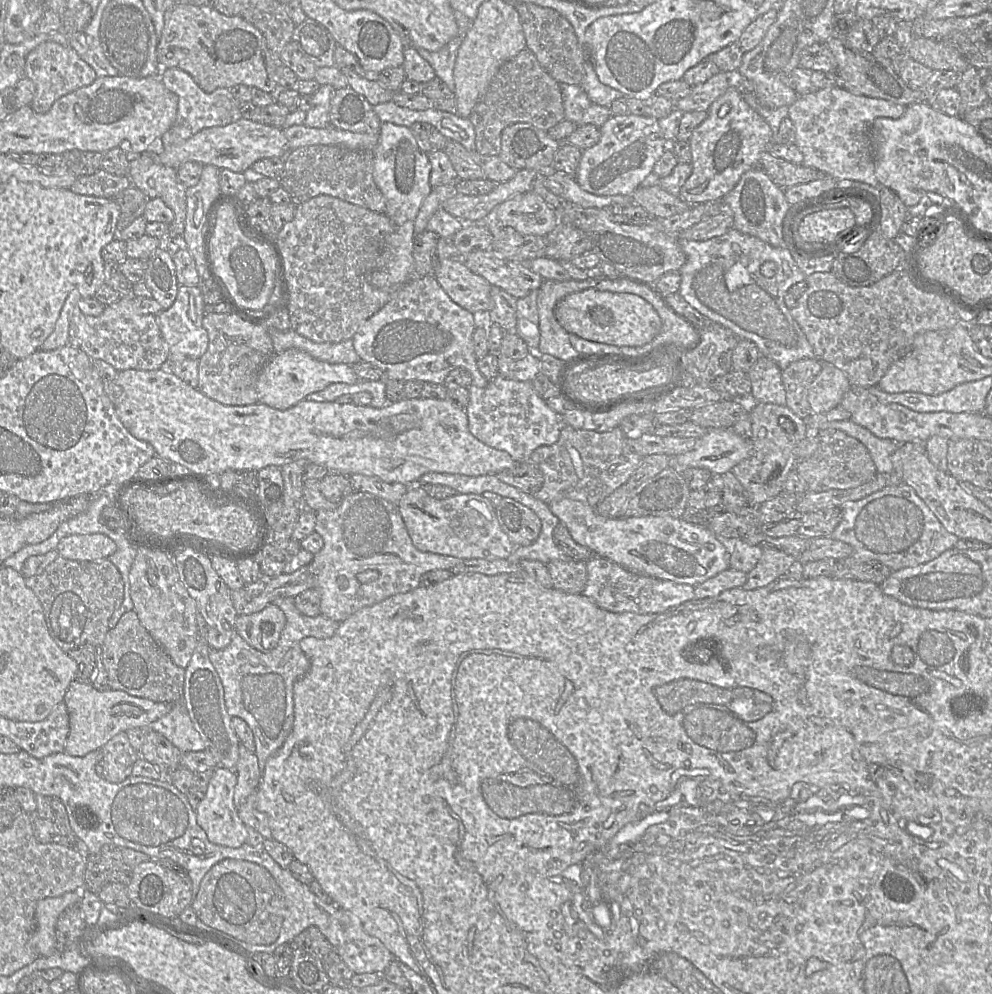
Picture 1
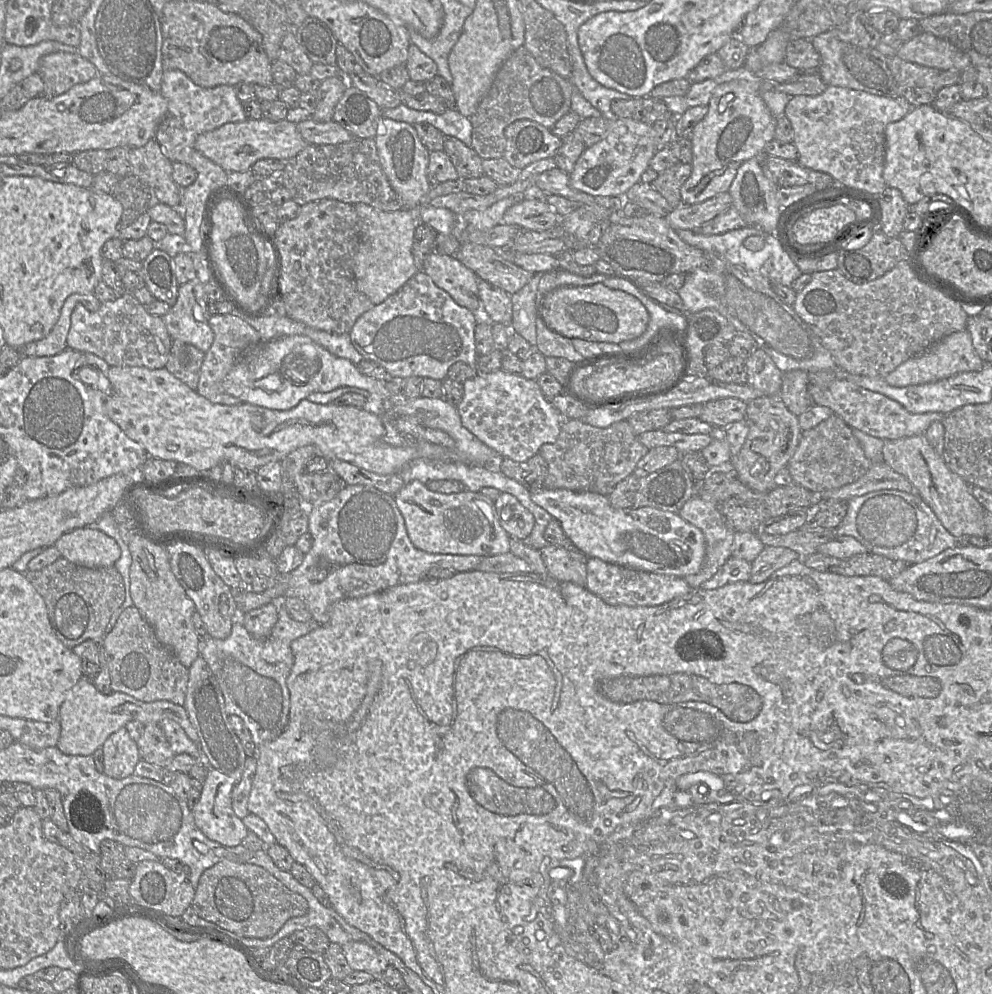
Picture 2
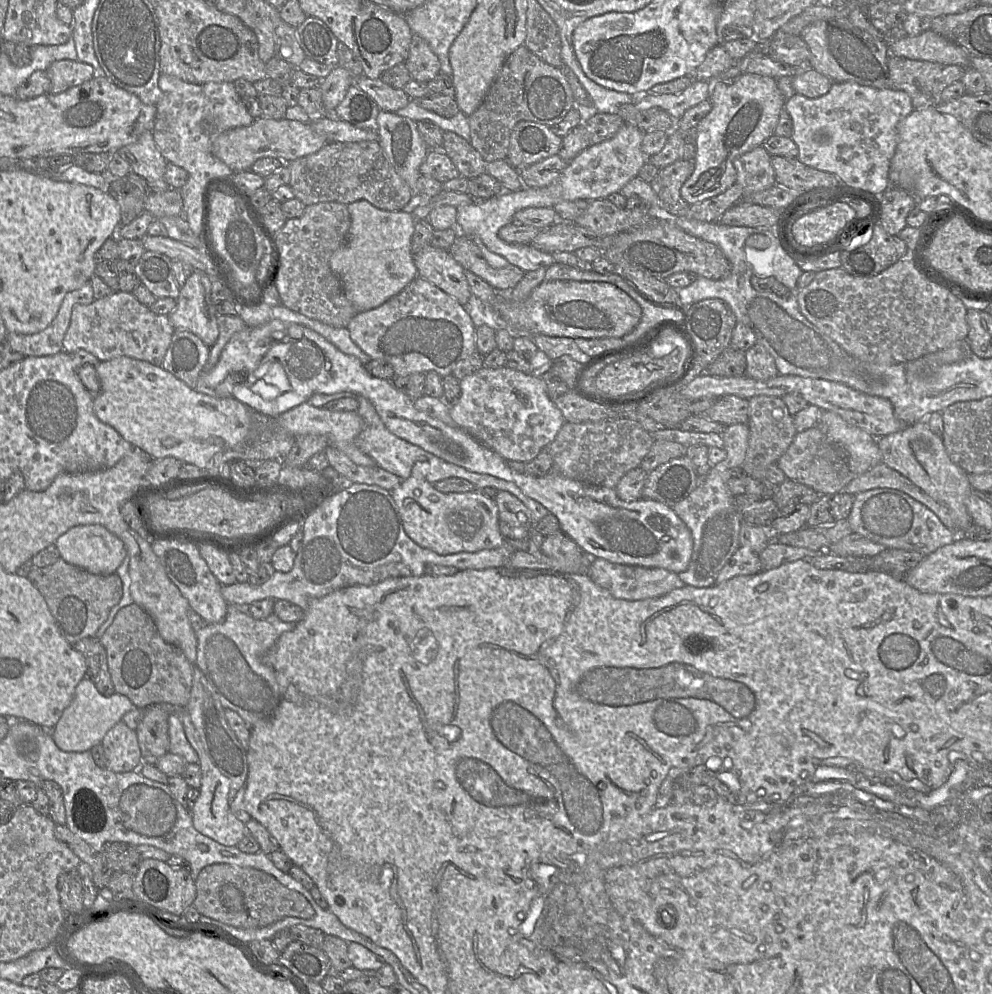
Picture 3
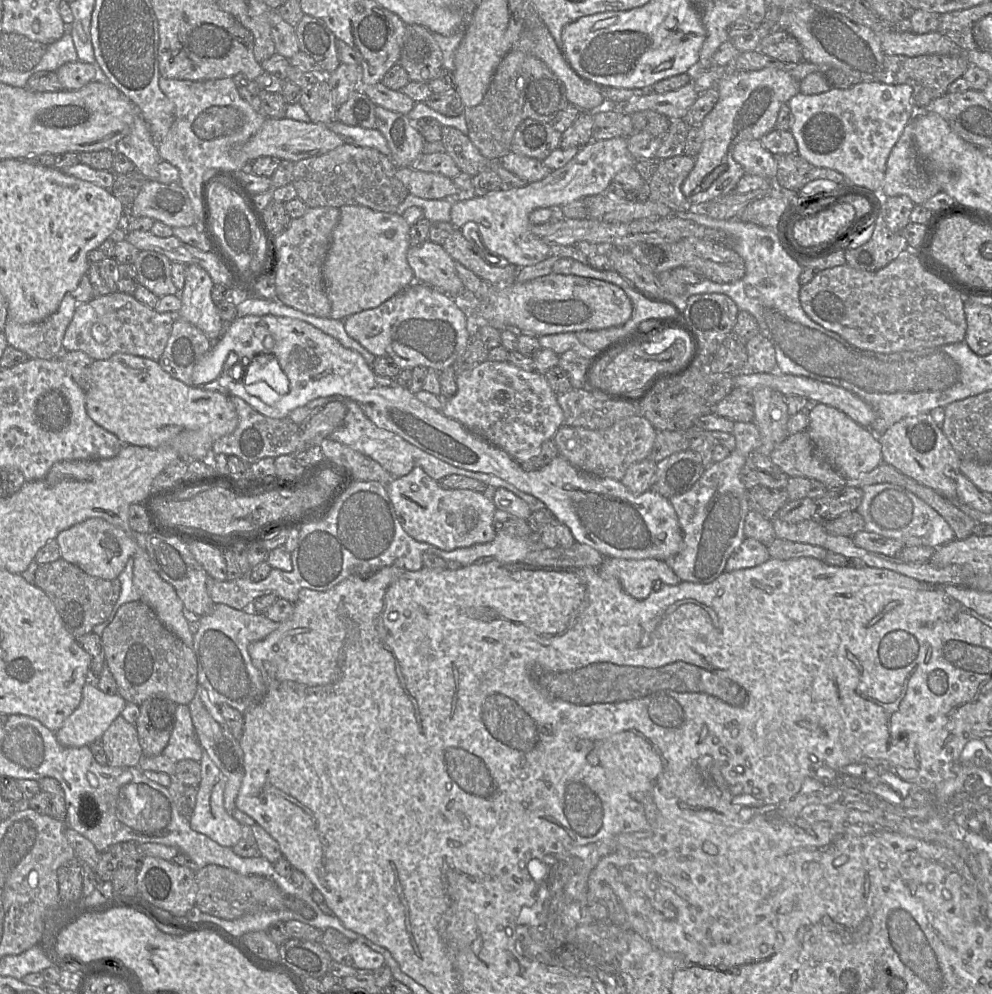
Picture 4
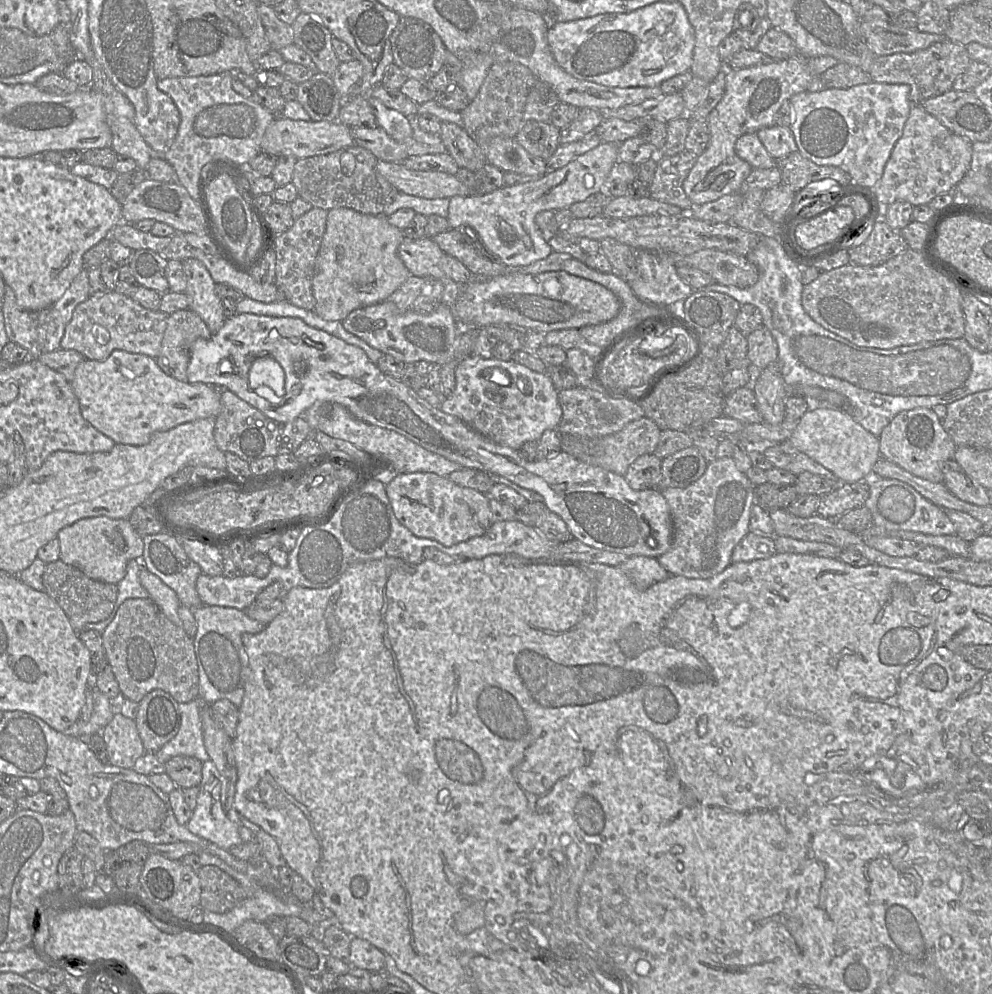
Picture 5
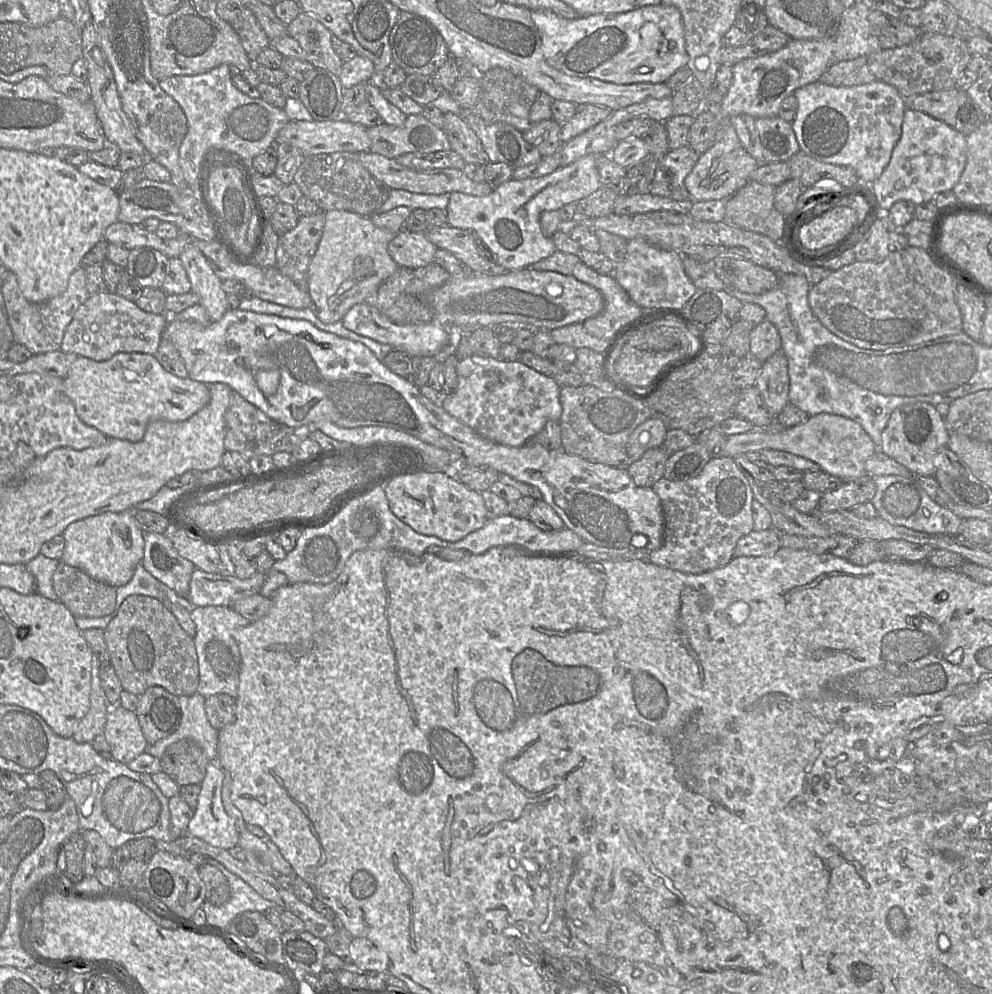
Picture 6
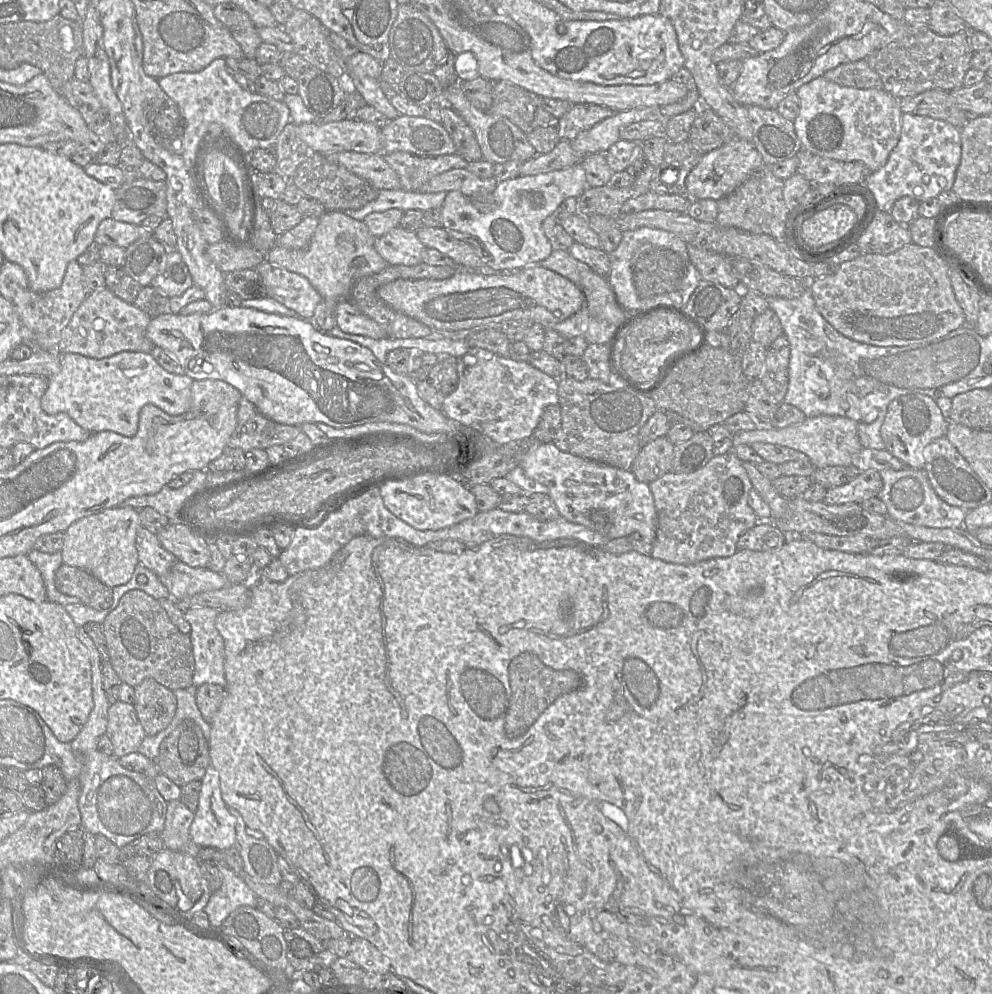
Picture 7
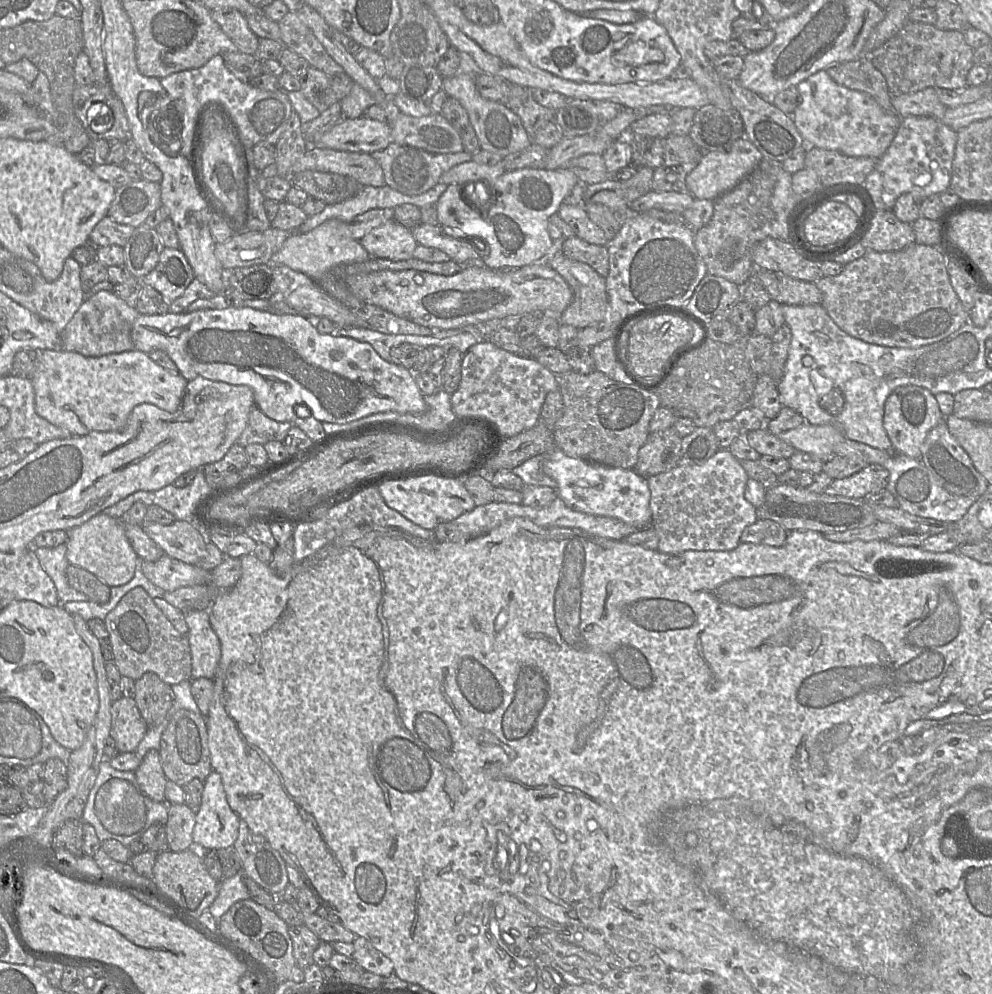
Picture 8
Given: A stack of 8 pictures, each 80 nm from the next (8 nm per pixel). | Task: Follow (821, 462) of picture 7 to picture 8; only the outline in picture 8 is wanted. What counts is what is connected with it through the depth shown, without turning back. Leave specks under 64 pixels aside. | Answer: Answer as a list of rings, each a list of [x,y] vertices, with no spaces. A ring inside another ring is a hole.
[[[809,423],[782,432],[777,437],[796,451],[814,454],[823,461],[829,460],[833,456],[834,447],[846,439],[844,434],[832,425]]]

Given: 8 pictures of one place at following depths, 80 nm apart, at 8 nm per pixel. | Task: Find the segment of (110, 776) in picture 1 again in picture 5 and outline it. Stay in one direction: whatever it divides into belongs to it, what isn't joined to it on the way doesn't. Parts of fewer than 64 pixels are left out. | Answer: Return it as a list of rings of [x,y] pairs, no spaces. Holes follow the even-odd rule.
[[[116,713],[102,732],[107,747],[109,764],[122,768],[132,768],[144,753],[146,753],[139,736],[136,722]]]

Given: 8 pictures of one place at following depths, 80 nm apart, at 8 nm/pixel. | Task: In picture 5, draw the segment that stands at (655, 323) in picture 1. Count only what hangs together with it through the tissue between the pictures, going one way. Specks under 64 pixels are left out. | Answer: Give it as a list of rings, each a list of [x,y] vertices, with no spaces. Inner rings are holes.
[[[563,270],[539,274],[510,273],[478,278],[464,285],[463,294],[452,306],[458,325],[518,325],[527,329],[527,332],[546,334],[555,330],[602,324],[615,318],[621,309],[621,302],[612,291]]]

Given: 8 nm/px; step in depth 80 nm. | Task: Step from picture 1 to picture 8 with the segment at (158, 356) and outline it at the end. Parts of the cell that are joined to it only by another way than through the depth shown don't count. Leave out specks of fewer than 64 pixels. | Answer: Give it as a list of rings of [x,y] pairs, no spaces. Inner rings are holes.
[[[101,290],[88,297],[61,333],[59,348],[84,356],[100,357],[134,349],[131,330],[140,313],[113,291]]]

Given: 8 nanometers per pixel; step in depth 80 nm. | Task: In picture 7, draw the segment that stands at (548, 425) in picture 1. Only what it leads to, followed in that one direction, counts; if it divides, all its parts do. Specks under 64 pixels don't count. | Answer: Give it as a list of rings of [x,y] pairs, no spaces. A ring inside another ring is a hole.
[[[472,347],[457,358],[457,372],[458,386],[444,398],[442,412],[451,422],[457,424],[460,430],[482,435],[495,445],[531,438],[545,408],[559,404],[558,379],[535,368],[528,361],[505,358],[489,350]]]

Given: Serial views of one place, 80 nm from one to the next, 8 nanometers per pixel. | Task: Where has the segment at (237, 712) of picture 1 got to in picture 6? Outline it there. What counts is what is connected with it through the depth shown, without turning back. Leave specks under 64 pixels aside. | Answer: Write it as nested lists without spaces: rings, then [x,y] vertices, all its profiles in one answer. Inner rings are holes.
[[[191,605],[190,614],[196,625],[194,645],[198,657],[198,693],[204,698],[214,694],[227,694],[236,699],[241,655],[238,643],[233,637],[233,631],[248,626],[252,622],[226,606],[198,607]]]

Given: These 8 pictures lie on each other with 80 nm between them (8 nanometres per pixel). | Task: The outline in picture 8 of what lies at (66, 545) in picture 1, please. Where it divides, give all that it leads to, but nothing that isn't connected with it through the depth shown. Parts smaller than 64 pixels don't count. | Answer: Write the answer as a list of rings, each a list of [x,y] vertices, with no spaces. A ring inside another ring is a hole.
[[[136,502],[120,519],[99,513],[82,525],[68,530],[66,558],[69,564],[87,570],[109,587],[122,586],[130,582],[140,559],[126,537],[125,526],[142,525],[147,507],[141,502]]]

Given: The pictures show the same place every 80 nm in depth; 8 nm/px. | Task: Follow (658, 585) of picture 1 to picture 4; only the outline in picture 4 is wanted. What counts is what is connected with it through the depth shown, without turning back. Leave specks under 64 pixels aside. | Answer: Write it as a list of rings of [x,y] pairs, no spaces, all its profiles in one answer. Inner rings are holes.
[[[605,558],[597,570],[604,577],[617,580],[627,594],[638,600],[646,599],[661,585],[681,582],[667,563],[658,559]]]

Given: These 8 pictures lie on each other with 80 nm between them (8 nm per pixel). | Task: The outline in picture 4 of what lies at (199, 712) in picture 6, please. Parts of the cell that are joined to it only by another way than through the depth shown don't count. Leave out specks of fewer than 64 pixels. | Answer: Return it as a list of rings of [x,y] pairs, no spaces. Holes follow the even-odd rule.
[[[177,705],[176,720],[169,742],[162,755],[175,762],[194,760],[200,762],[203,748],[198,742],[188,705]]]

